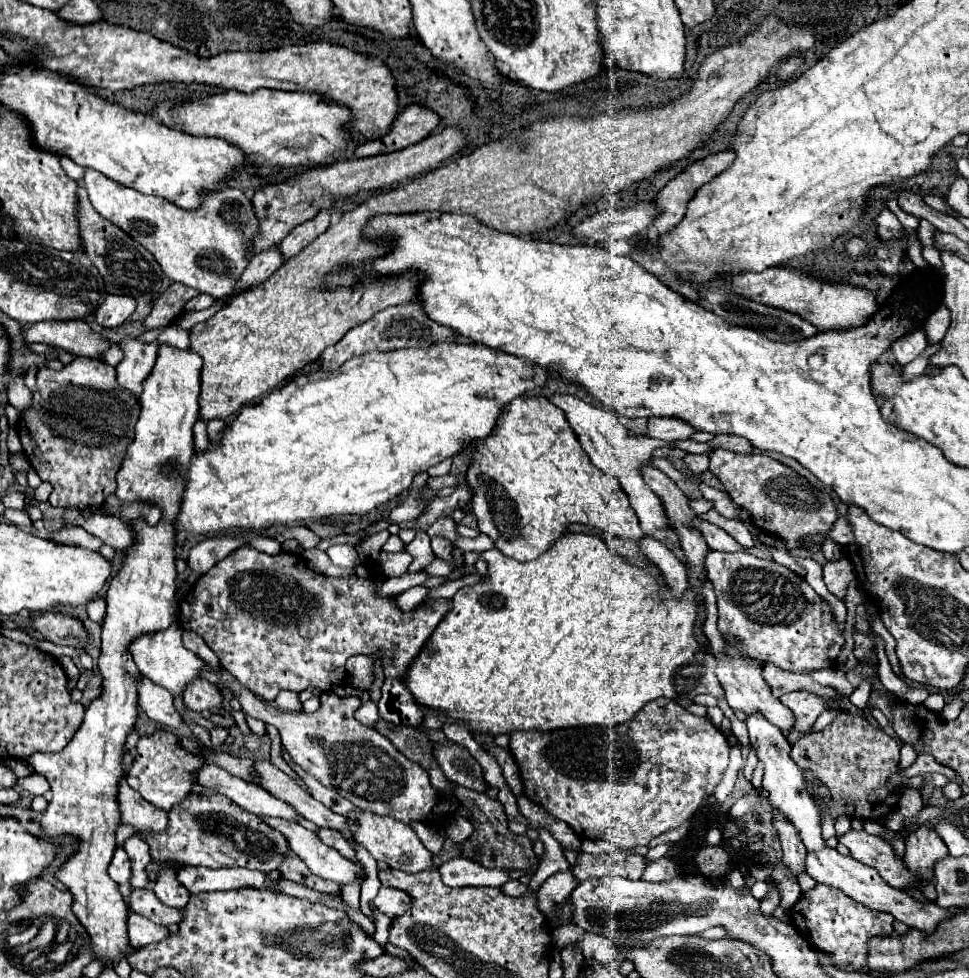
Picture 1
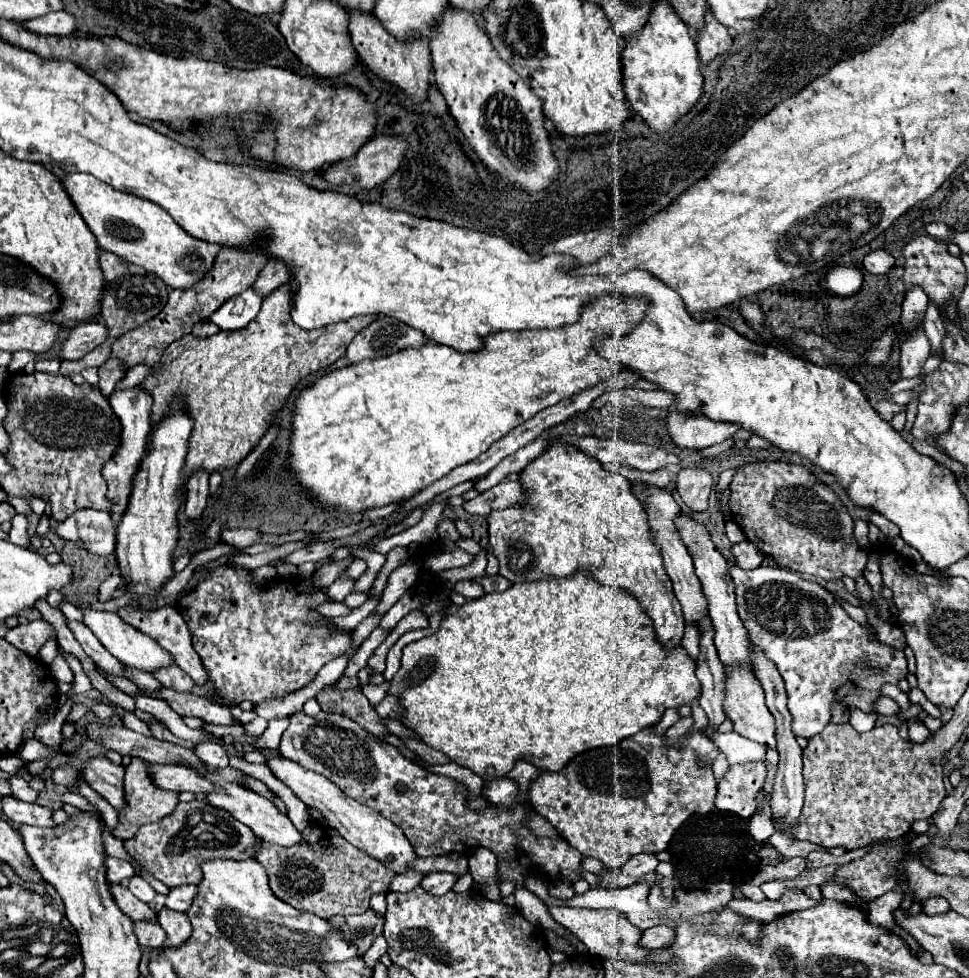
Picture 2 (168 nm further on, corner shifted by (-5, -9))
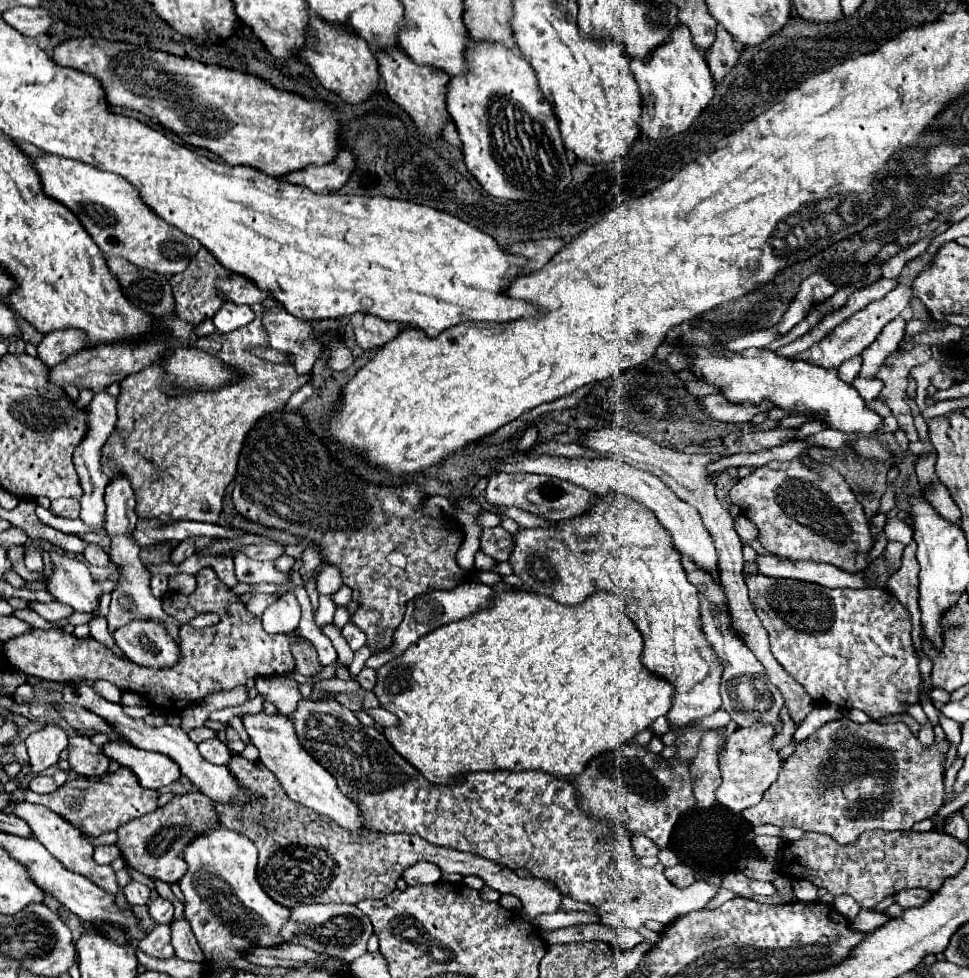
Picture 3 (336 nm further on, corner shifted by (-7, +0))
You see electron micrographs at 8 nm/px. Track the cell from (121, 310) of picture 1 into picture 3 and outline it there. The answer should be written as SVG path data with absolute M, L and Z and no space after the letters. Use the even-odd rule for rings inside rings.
M66 328L56 330L44 336L44 340L38 344L38 358L42 362L48 362L48 366L56 366L64 362L68 356L76 354L86 346L86 334L78 328Z

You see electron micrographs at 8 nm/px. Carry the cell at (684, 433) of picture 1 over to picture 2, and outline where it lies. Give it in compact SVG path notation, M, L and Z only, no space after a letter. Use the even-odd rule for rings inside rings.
M670 411L668 431L678 447L704 449L730 439L738 427L732 427L732 423L712 423L712 419L704 419L704 415L680 415L680 411Z

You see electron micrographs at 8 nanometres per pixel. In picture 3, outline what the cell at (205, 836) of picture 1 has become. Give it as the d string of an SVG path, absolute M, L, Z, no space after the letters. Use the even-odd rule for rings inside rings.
M188 792L174 796L166 806L138 820L126 822L118 830L118 848L126 856L128 864L150 878L160 878L164 882L178 882L186 874L184 848L194 842L204 832L218 828L218 812L214 804L202 792Z

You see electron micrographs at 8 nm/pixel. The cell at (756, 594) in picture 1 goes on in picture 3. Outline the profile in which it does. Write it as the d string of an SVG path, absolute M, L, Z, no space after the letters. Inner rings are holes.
M760 572L746 576L750 602L770 636L774 658L820 704L864 710L872 720L904 712L904 704L918 702L918 658L910 638L910 614L880 588L836 590L788 578L770 578Z

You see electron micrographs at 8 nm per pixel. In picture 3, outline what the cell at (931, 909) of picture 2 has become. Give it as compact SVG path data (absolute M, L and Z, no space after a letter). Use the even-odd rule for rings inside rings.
M914 888L914 890L902 890L902 892L898 892L896 902L898 902L902 908L920 908L920 906L924 906L930 898L932 898L932 892Z

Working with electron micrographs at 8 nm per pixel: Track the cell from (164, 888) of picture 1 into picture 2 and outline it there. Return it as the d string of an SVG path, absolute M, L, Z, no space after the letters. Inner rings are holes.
M162 909L158 913L158 923L166 931L166 943L162 947L180 947L190 937L192 927L190 927L190 921L188 921L186 913L176 913L176 911Z

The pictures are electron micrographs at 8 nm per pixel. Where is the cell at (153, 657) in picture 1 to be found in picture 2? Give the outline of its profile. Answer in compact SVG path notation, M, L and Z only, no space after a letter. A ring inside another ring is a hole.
M76 603L76 607L82 611L84 617L84 625L98 637L98 641L124 665L128 667L136 667L148 673L154 673L156 669L162 669L166 665L172 665L174 659L168 651L164 651L152 637L144 635L142 631L136 631L134 627L130 627L128 623L124 623L114 611L96 611L86 603Z

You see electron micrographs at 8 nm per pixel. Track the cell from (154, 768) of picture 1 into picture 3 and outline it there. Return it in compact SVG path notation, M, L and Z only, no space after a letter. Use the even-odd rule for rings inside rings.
M126 766L118 768L112 774L106 774L102 778L74 778L68 780L64 786L60 786L56 792L50 794L36 794L28 788L24 788L24 798L32 804L48 806L50 810L62 814L66 820L70 820L76 828L90 836L102 836L106 832L118 830L122 824L140 818L144 814L150 814L158 808L158 790L140 786L134 772Z

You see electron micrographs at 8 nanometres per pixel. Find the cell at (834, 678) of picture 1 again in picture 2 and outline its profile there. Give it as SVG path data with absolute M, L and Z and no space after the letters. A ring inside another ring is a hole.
M880 697L878 701L876 701L876 711L880 713L880 715L900 715L900 705L894 701L894 699L890 699L890 697Z

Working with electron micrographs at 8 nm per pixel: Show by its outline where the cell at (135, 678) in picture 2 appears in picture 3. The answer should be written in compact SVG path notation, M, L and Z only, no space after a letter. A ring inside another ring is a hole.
M96 616L96 618L90 622L90 634L92 634L92 638L96 638L100 644L108 644L108 648L110 648L116 656L120 656L122 660L128 660L126 654L124 654L122 650L118 650L118 646L116 646L116 642L114 642L114 638L112 638L112 634L110 634L108 624L106 624L104 618L98 618L98 616Z

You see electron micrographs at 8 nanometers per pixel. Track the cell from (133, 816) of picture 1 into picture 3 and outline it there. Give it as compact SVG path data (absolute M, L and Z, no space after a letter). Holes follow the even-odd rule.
M74 736L68 742L70 764L82 776L104 776L108 774L110 758L102 752L102 748L94 746L88 736ZM92 752L98 752L92 756Z

